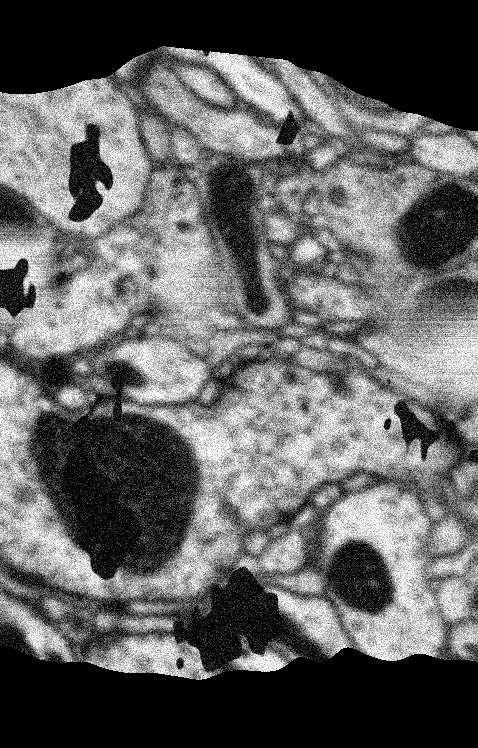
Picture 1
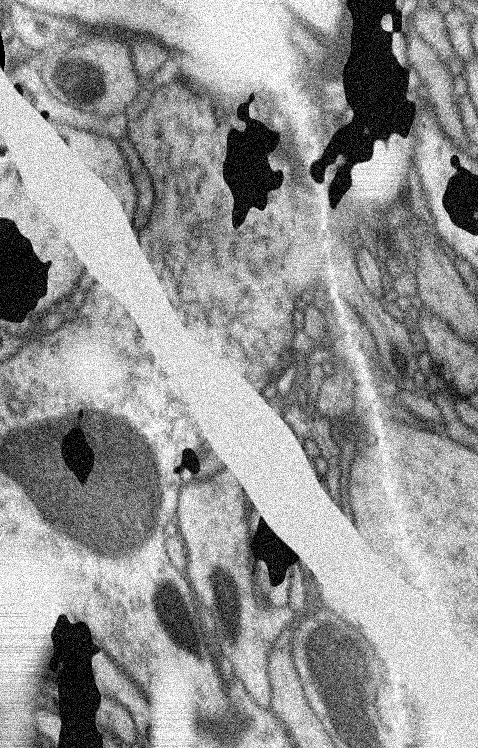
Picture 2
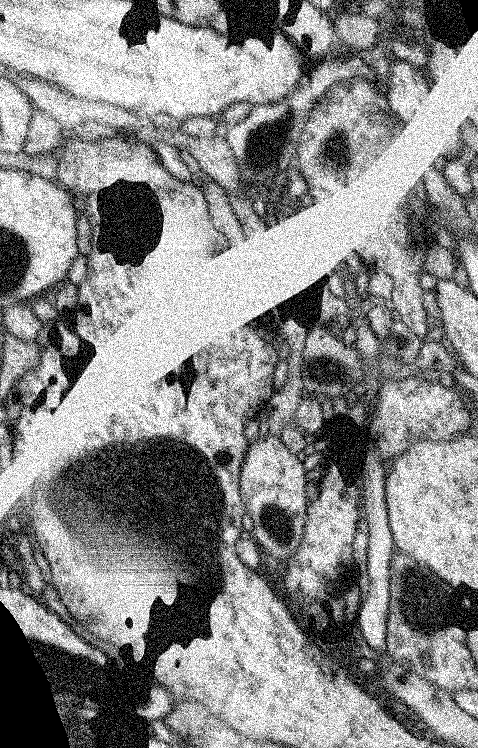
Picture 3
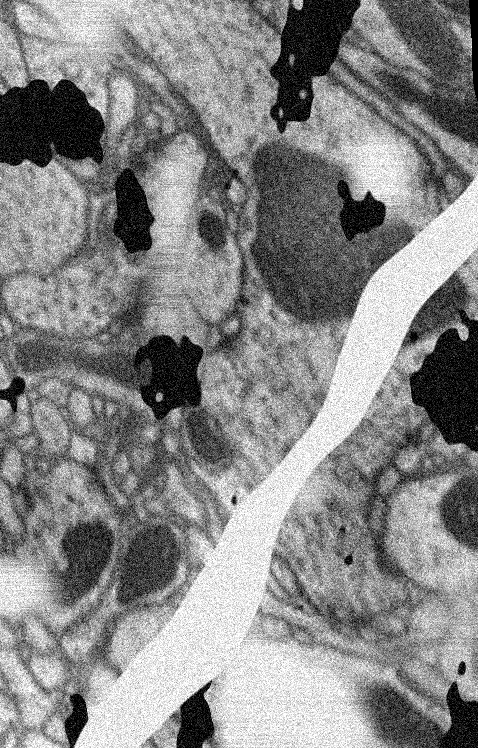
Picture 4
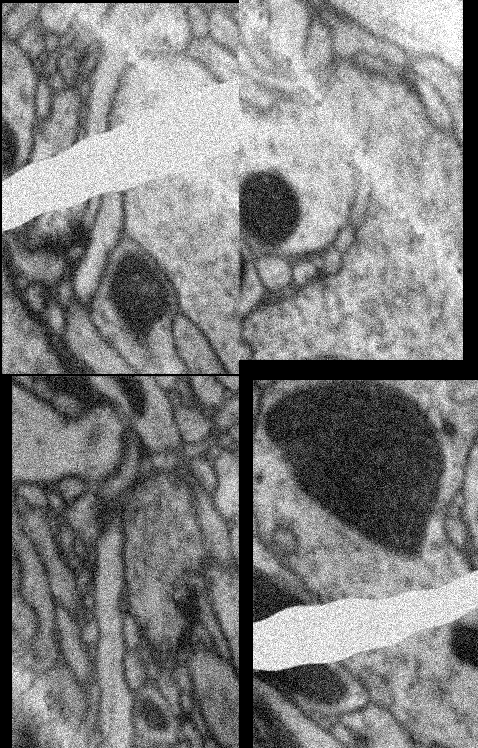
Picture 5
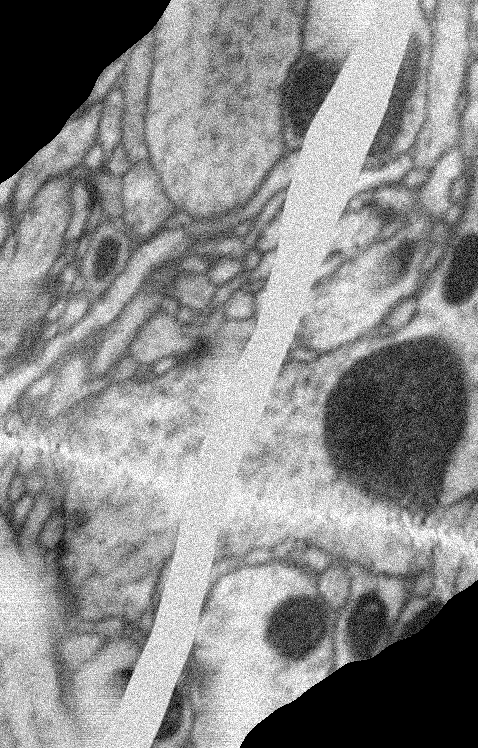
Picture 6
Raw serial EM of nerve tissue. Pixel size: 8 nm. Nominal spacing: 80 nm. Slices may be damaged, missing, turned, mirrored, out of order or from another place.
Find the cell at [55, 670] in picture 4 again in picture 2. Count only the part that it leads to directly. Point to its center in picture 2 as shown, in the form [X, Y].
[430, 24]

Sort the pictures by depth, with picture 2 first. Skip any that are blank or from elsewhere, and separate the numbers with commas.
2, 6, 5, 3, 4, 1

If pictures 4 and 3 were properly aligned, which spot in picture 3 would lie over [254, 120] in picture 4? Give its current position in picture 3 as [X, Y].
[232, 623]

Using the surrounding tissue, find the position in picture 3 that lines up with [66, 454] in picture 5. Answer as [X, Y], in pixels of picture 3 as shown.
[232, 76]

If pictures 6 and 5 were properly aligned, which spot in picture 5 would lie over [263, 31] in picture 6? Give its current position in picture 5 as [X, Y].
[221, 296]

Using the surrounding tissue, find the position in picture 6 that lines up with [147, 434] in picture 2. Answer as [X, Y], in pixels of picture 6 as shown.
[320, 412]

